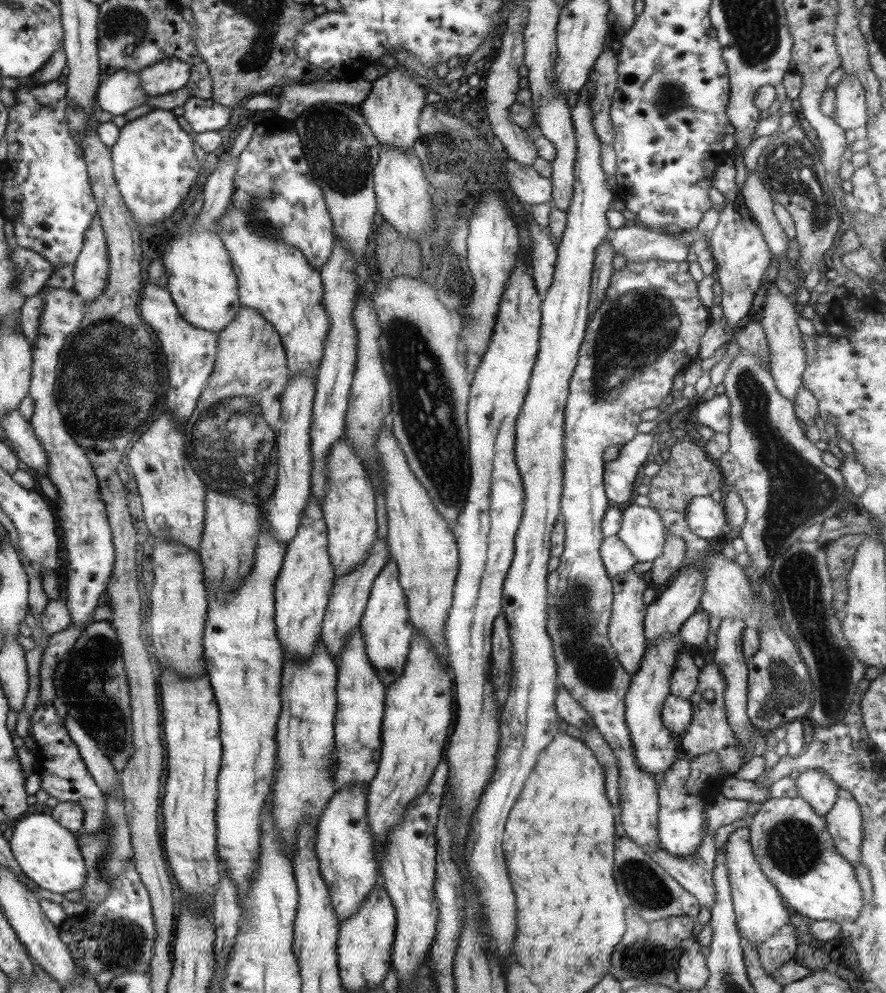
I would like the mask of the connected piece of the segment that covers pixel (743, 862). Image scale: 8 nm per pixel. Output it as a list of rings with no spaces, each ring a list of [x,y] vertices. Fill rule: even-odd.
[[[745,826],[732,832],[725,845],[725,851],[727,854],[728,882],[732,888],[733,909],[735,910],[738,934],[741,941],[743,938],[757,948],[789,923],[793,911],[763,874],[749,841],[750,833],[750,829]]]

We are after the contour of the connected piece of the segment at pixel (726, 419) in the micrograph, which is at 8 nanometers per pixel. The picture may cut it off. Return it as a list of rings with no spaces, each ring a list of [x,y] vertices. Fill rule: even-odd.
[[[725,394],[716,395],[698,406],[698,426],[708,426],[714,432],[728,433],[730,422],[730,399]]]

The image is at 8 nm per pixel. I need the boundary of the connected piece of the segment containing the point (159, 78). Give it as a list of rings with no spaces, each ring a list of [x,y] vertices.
[[[176,57],[166,58],[139,72],[141,87],[148,97],[164,96],[189,86],[190,66]]]

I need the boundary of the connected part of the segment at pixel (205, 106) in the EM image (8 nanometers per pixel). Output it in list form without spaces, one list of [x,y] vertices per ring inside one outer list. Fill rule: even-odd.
[[[192,97],[184,104],[184,118],[195,133],[222,130],[230,122],[231,107],[222,106],[210,99]]]

